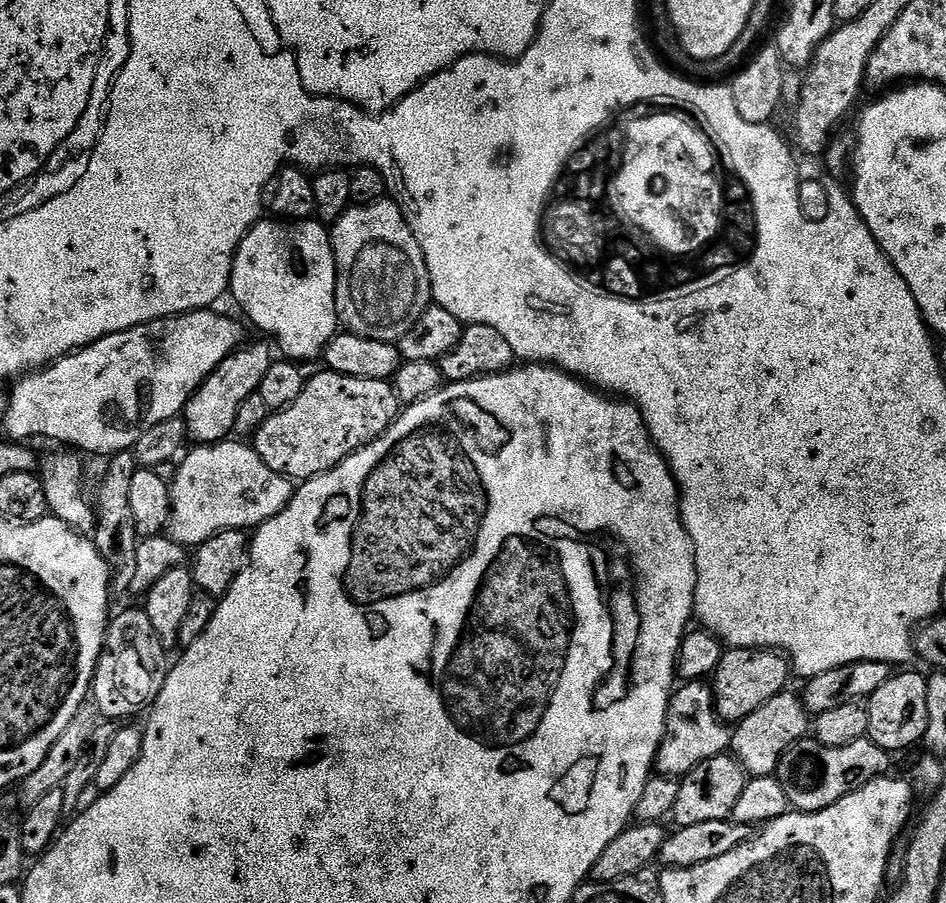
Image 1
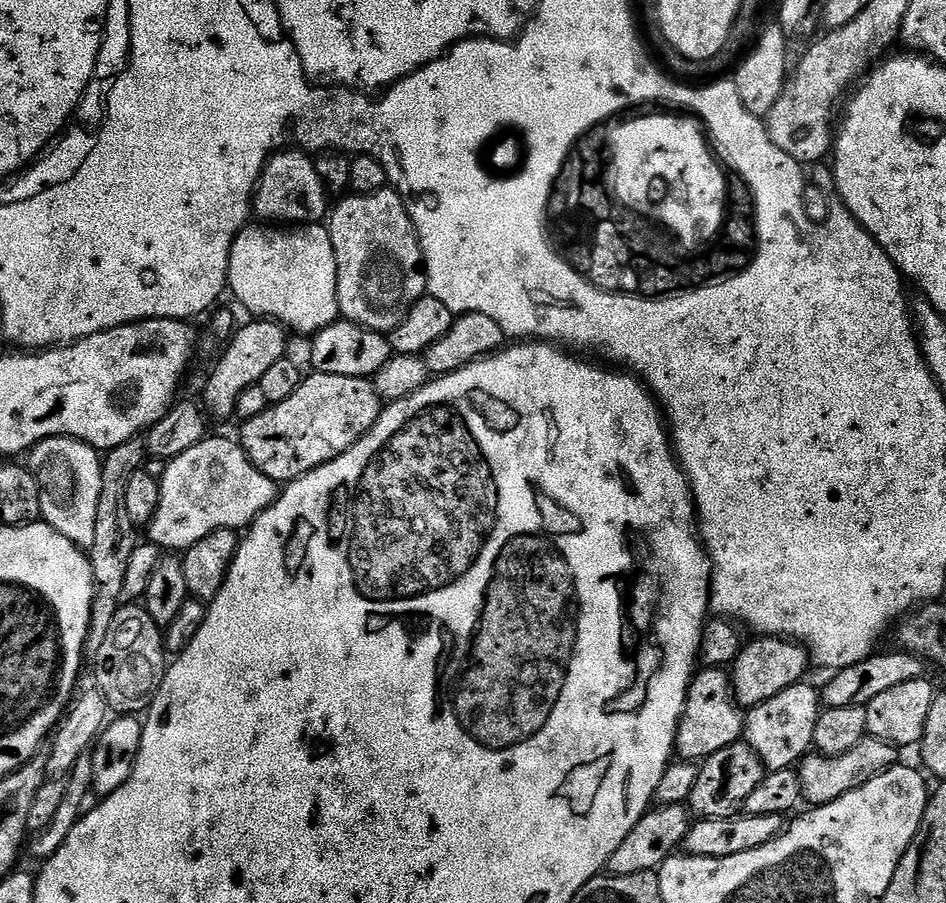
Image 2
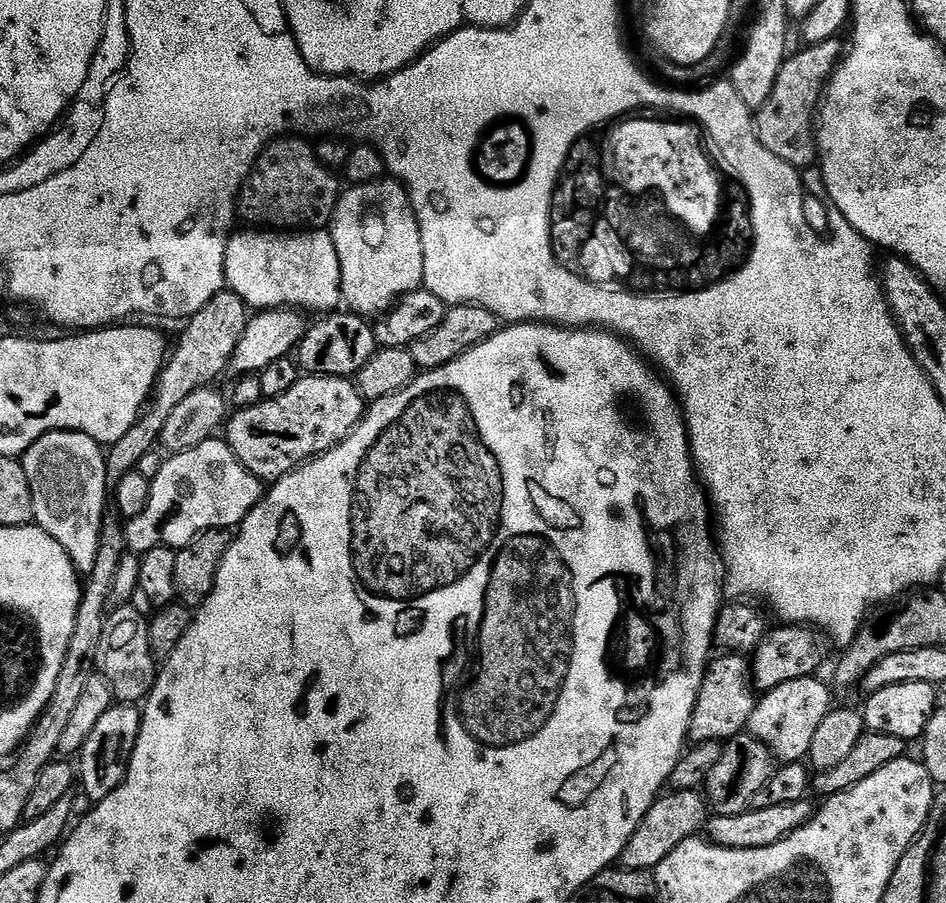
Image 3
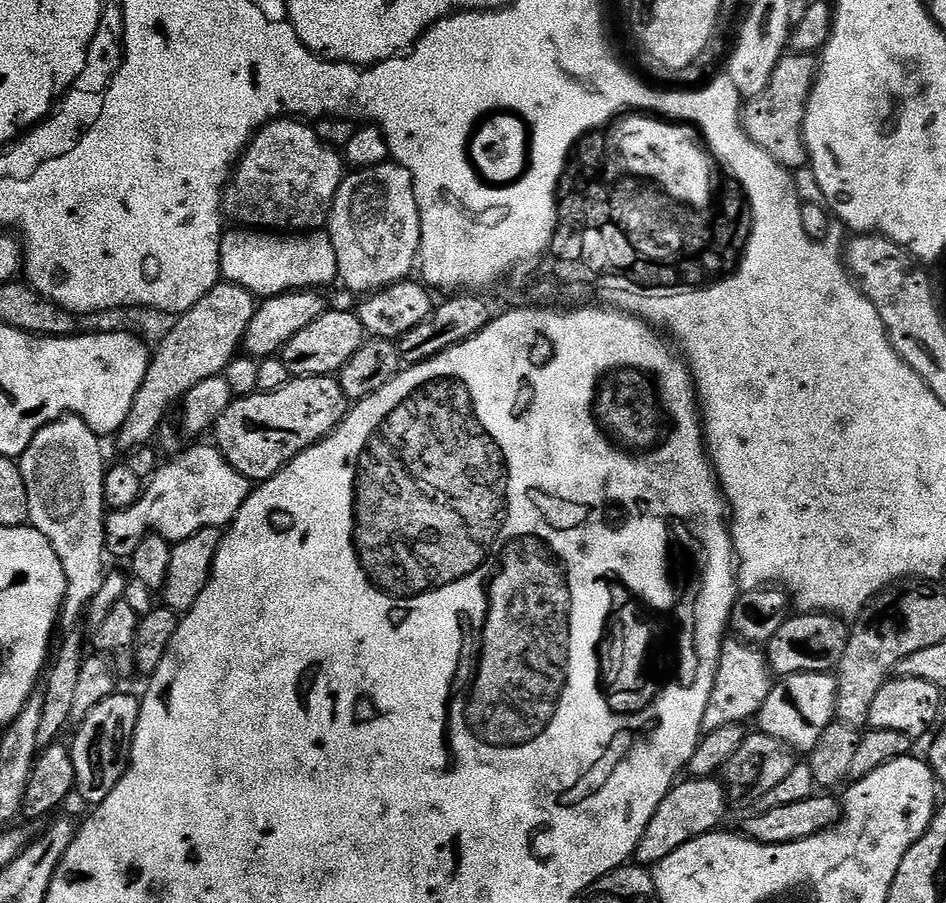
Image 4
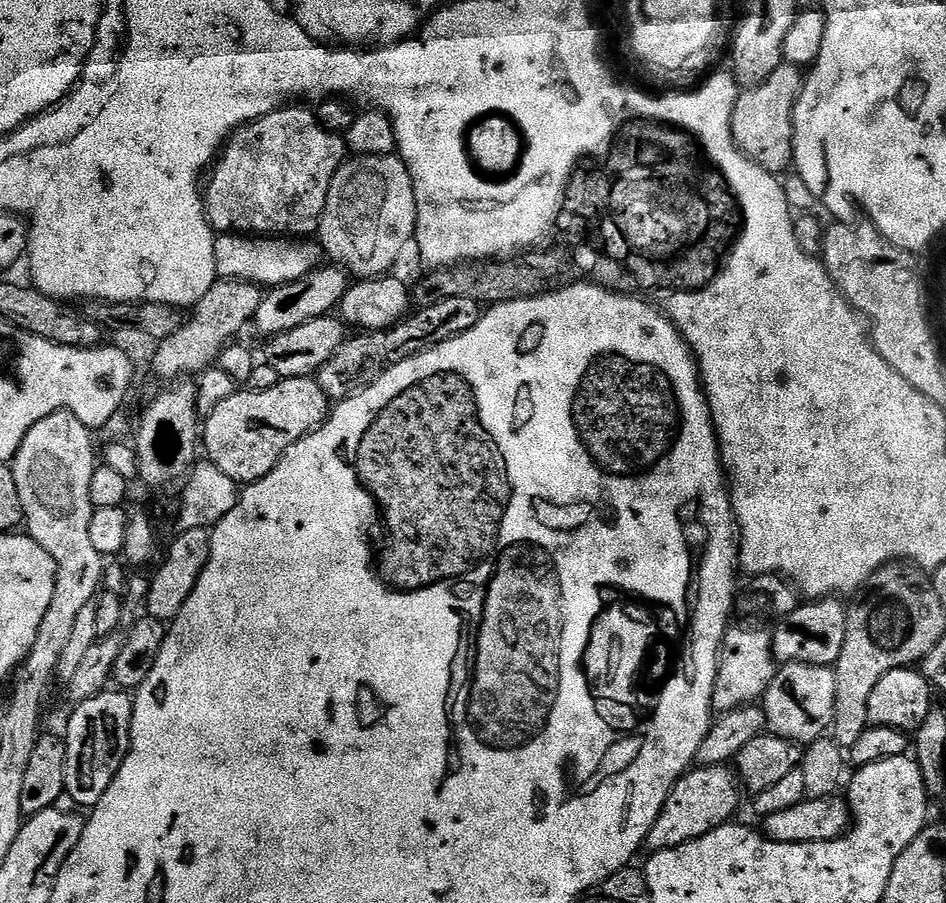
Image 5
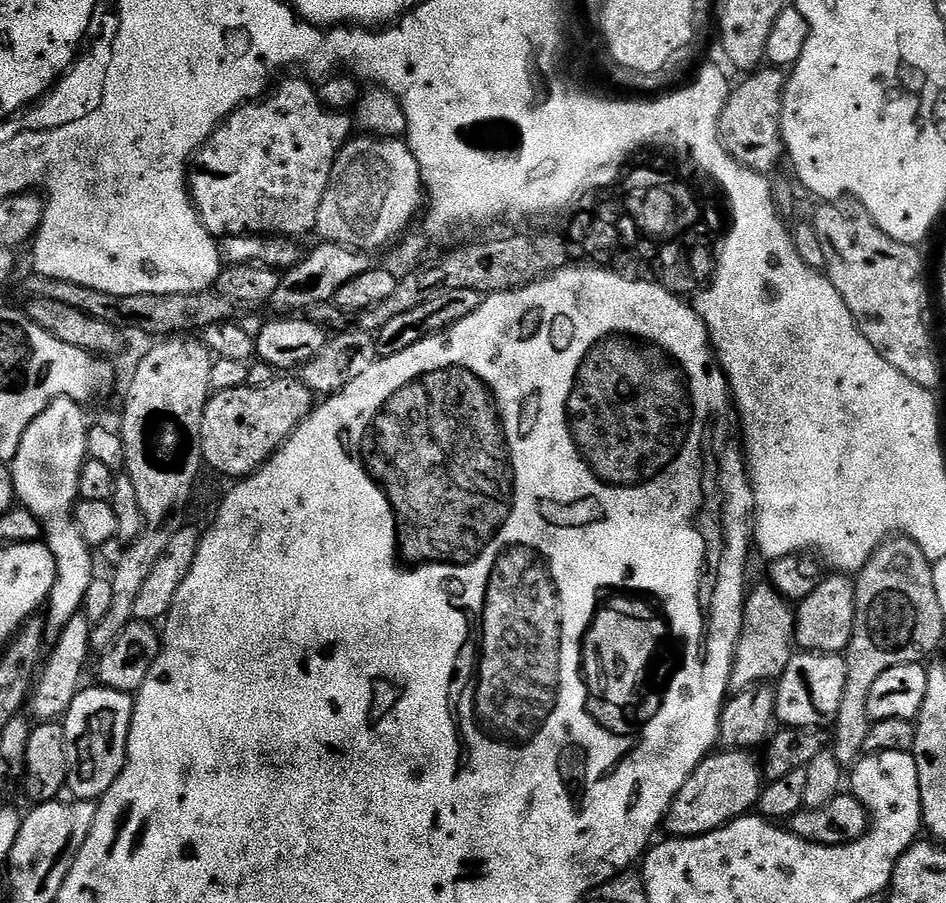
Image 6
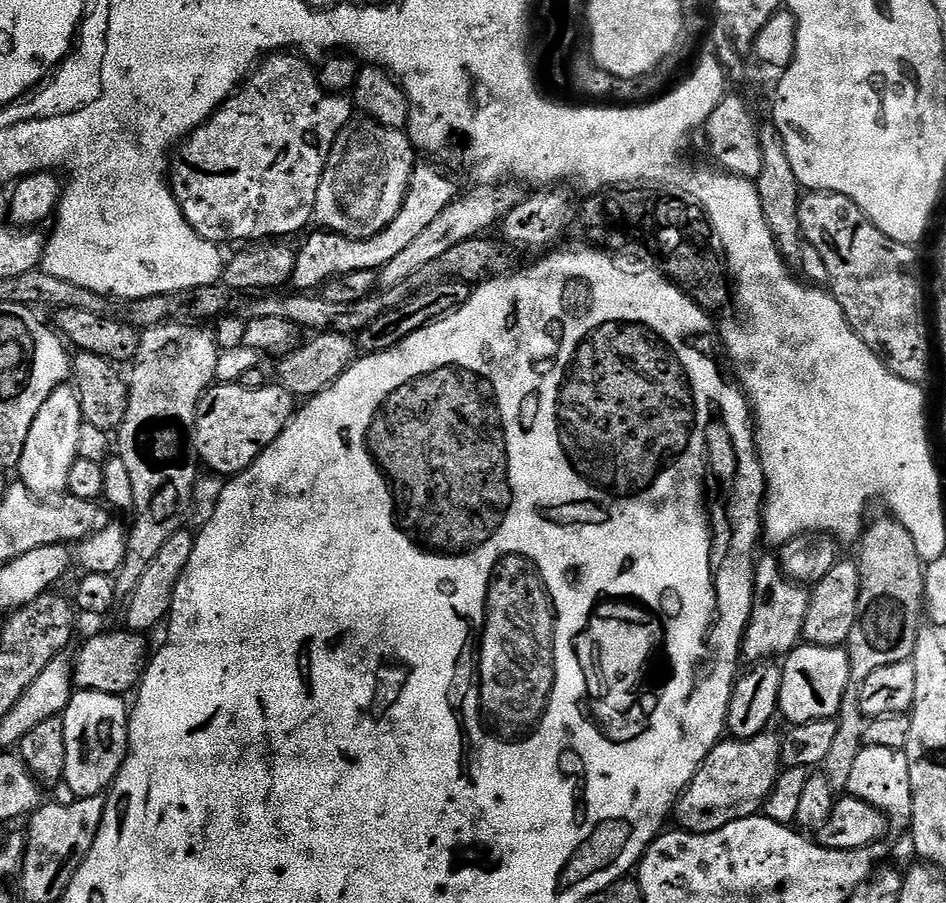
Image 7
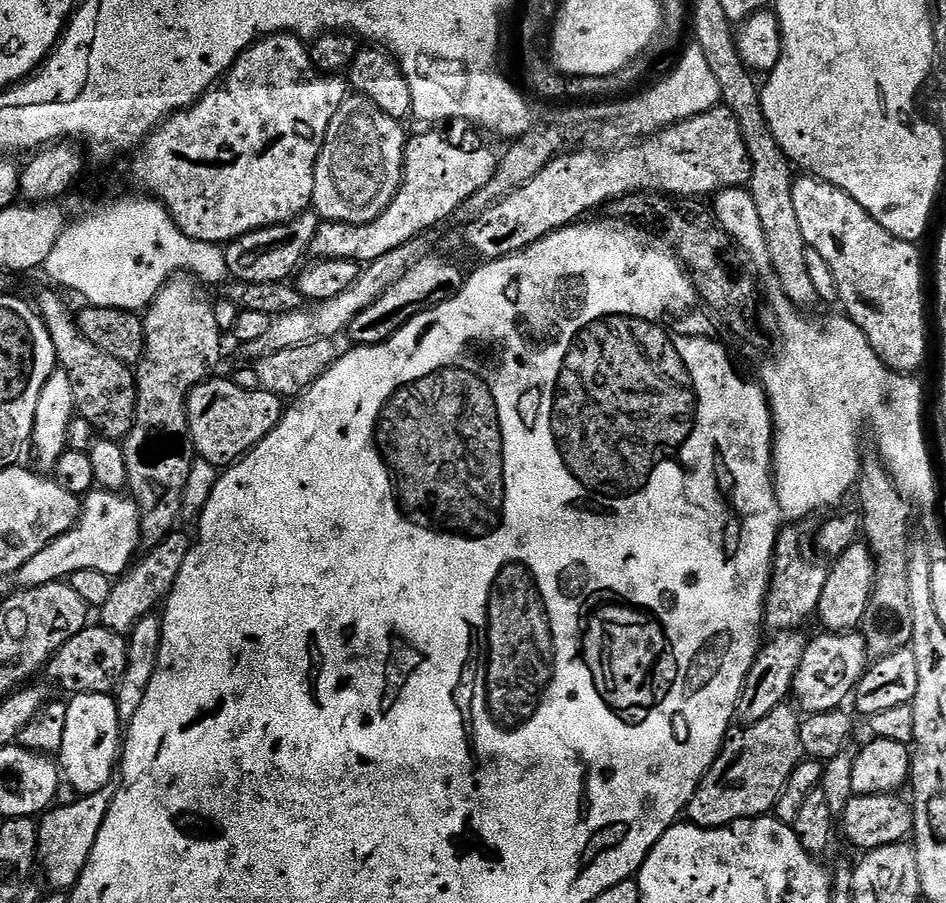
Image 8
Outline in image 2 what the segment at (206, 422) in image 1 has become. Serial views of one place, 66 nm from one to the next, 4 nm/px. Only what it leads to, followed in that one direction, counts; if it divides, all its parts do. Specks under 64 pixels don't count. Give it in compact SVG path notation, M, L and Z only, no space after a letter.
M252 318L249 321L245 328L235 329L234 335L227 341L228 349L221 354L220 361L213 366L212 373L208 376L202 404L213 421L231 421L236 415L238 398L242 398L242 390L257 387L266 370L269 370L274 362L284 358L288 352L290 336L283 324L267 318Z

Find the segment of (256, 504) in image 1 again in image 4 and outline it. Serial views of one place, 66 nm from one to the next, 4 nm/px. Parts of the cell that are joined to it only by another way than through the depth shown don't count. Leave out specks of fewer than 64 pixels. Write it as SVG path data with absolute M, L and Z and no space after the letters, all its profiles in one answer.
M211 443L200 444L197 448L192 448L188 453L177 455L169 464L164 464L152 476L152 481L147 481L146 487L140 493L140 501L126 510L117 512L109 511L104 522L104 546L109 557L124 556L130 558L138 546L138 542L149 534L161 536L169 542L185 540L190 538L190 534L198 534L198 530L203 528L227 529L238 510L246 502L250 491L250 482L226 458L220 449Z

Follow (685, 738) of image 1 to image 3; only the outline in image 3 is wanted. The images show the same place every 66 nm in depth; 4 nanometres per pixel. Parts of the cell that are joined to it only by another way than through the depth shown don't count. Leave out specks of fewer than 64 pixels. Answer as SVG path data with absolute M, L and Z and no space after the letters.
M717 655L704 673L704 681L698 692L698 702L694 706L692 724L688 727L689 737L696 744L705 744L715 740L727 742L741 735L754 714L757 699L750 679L749 661L743 656Z

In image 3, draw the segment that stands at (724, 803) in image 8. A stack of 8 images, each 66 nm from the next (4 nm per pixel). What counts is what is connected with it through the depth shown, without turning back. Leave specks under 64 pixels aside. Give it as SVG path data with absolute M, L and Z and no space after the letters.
M672 790L661 795L644 815L644 821L638 826L638 830L634 830L630 842L626 842L626 850L622 850L618 861L619 867L629 872L655 870L662 862L662 858L666 858L666 854L678 850L682 842L699 837L705 831L709 819L710 805L703 791Z

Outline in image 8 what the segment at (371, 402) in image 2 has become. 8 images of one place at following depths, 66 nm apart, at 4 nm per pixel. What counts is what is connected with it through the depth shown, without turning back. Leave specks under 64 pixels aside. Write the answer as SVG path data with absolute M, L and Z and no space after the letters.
M209 378L192 387L187 408L188 434L195 455L217 470L223 470L235 464L263 436L274 430L282 415L282 400L272 392L242 389L231 378Z

